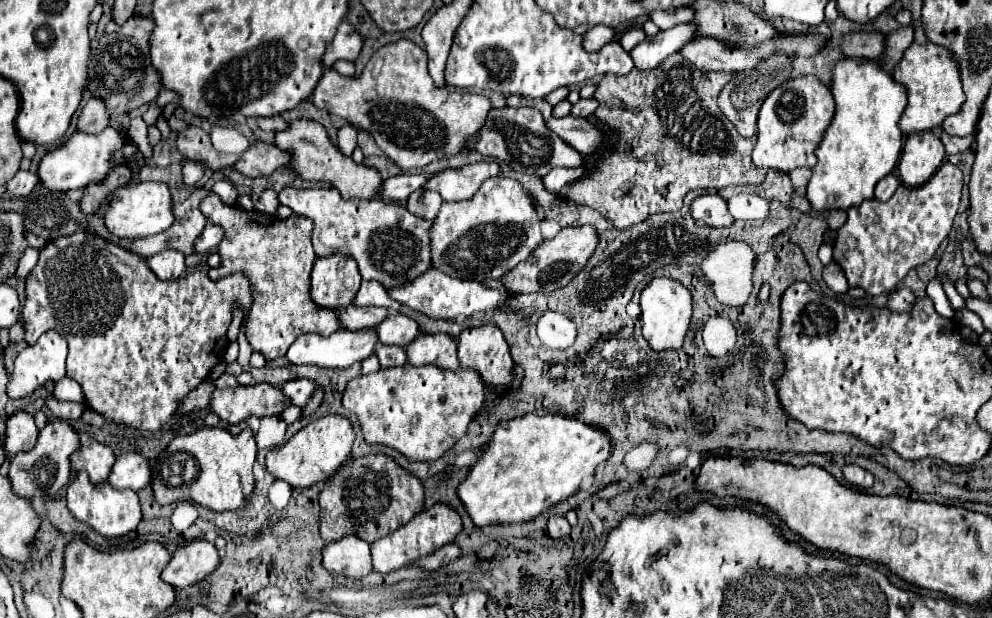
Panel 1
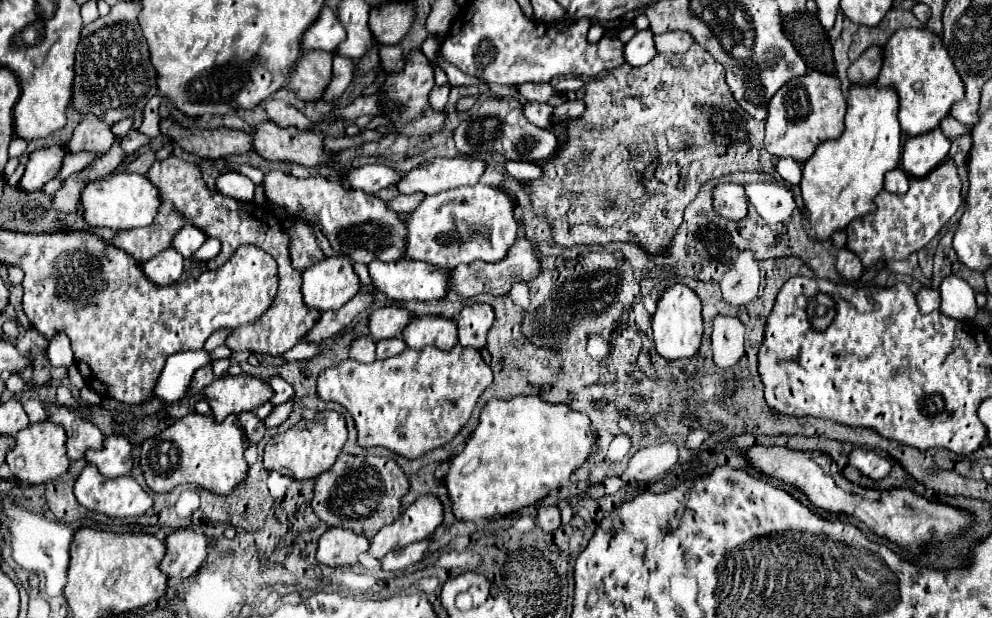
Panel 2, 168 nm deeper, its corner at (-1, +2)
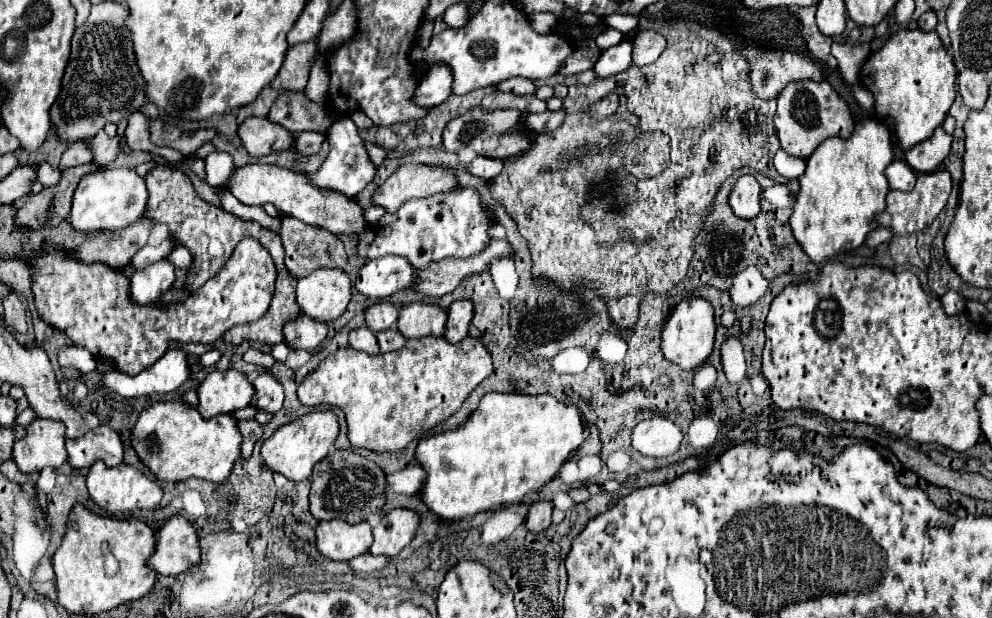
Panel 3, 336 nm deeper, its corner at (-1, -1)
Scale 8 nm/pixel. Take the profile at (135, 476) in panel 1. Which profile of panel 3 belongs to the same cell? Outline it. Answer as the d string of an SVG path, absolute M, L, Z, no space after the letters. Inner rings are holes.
M100 424L82 438L66 440L68 464L72 468L90 468L96 460L102 460L108 466L118 466L122 462L122 440L116 430L108 424Z

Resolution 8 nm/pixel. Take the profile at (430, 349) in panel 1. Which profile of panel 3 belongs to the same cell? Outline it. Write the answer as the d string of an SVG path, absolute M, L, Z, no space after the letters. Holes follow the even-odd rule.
M410 302L400 308L398 328L406 338L442 336L446 326L446 310L436 304Z

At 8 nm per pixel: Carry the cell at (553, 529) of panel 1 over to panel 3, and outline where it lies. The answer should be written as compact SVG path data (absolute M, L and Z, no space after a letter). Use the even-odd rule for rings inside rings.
M546 500L534 502L524 520L524 524L530 532L542 532L550 526L550 522L552 522L552 504Z

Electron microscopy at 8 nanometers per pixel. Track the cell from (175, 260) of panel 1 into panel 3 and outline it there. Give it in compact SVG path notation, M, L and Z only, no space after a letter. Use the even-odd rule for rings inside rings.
M168 260L146 266L130 274L130 298L132 302L146 306L154 304L174 282L174 266Z

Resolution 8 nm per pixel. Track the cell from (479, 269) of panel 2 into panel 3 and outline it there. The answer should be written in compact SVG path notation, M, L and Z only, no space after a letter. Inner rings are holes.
M492 240L492 244L488 244L488 248L484 248L484 252L478 252L476 256L468 256L468 260L440 260L440 264L432 264L432 268L418 270L420 276L416 276L416 284L412 284L412 288L422 294L428 294L428 296L450 294L462 282L462 278L466 274L488 270L488 262L492 256L510 256L510 254L512 254L512 248L510 248L508 240Z

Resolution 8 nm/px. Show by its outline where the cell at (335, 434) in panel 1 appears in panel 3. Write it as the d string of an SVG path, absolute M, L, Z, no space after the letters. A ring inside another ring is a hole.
M330 410L310 412L294 422L280 426L268 440L264 440L262 460L266 462L266 466L270 470L284 474L288 480L300 482L300 480L310 478L314 464L320 462L332 450L336 436L338 436L338 418L334 412L330 412Z

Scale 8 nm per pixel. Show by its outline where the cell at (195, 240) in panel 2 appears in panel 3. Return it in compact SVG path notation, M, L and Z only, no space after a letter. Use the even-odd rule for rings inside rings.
M166 238L166 240L160 242L158 246L146 244L144 248L140 248L140 252L136 252L136 256L132 256L130 268L140 270L140 268L146 268L148 264L154 264L154 262L158 262L158 260L164 260L164 258L172 252L174 246L176 246L176 244L174 244L172 238Z

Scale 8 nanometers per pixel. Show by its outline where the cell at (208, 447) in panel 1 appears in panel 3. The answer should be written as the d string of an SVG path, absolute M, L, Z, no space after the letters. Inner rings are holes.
M182 400L154 402L146 406L130 436L130 444L138 452L140 460L156 474L156 478L172 482L192 476L218 484L224 482L236 458L240 458L240 442L242 434L232 414L204 420L196 408Z

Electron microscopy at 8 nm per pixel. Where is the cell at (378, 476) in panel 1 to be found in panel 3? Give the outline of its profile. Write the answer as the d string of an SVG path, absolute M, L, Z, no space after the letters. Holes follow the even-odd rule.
M332 450L312 472L312 490L310 490L310 512L320 520L340 518L350 524L362 522L370 514L382 514L382 504L386 500L386 476L378 464L352 450Z

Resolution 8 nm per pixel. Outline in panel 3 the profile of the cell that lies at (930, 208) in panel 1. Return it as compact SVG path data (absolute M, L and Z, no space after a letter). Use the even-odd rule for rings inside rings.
M944 168L928 172L928 174L918 174L916 186L910 192L896 192L896 190L888 192L888 198L886 198L888 206L880 214L878 226L890 226L896 236L906 236L906 234L922 230L924 226L932 224L934 218L940 214L940 210L946 206L946 200L950 196L950 184L952 184L950 172Z

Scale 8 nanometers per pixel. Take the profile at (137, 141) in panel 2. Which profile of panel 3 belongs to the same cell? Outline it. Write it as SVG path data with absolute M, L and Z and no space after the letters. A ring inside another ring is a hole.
M100 130L92 140L88 140L88 146L92 148L92 156L94 156L94 164L98 166L110 166L118 152L120 152L120 136L110 138L106 136L104 130Z

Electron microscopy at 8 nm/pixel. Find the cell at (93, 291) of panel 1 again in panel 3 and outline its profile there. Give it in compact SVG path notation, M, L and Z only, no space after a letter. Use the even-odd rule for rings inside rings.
M244 238L236 246L236 252L230 256L224 268L220 268L220 272L214 278L210 278L202 288L192 292L184 302L166 308L154 304L150 306L134 304L128 294L128 278L122 270L110 268L100 262L80 264L78 260L66 258L64 250L48 248L46 252L38 252L34 258L28 258L28 264L32 266L32 274L34 274L32 290L42 320L66 332L66 336L70 336L76 346L90 350L96 358L110 358L116 364L116 370L126 374L138 374L148 366L152 366L168 350L168 340L212 344L232 326L258 320L264 314L264 310L270 306L274 294L274 280L276 280L276 268L268 250L254 238Z

